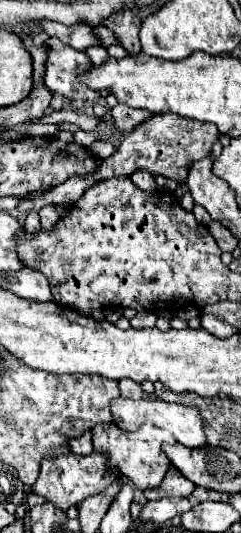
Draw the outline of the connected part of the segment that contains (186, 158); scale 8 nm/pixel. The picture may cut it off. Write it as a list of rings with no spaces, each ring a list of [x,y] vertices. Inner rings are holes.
[[[157,113],[153,117],[149,117],[147,121],[139,123],[129,135],[123,137],[123,141],[119,143],[117,151],[103,159],[97,169],[93,173],[87,175],[75,175],[71,179],[67,179],[65,183],[57,185],[55,189],[51,189],[49,193],[45,193],[43,197],[35,199],[35,201],[23,201],[19,205],[19,211],[39,211],[43,205],[47,203],[55,203],[55,205],[73,205],[75,201],[79,201],[79,197],[93,185],[99,183],[103,179],[115,177],[115,175],[131,175],[137,169],[147,169],[151,173],[161,173],[169,179],[178,182],[186,182],[188,170],[192,163],[203,159],[209,155],[213,143],[219,139],[219,129],[211,123],[205,121],[187,121],[175,113]]]

